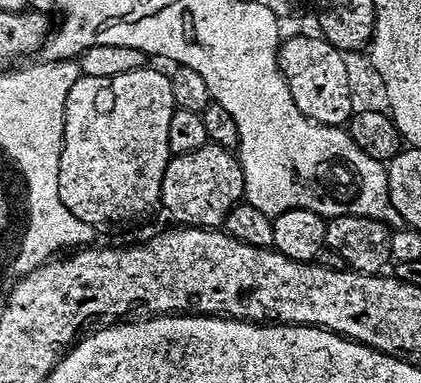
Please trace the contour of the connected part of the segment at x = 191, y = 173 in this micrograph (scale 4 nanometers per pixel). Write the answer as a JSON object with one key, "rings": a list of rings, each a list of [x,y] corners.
{"rings":[[[208,143],[197,147],[197,151],[176,153],[165,167],[165,175],[161,179],[161,205],[164,210],[167,208],[168,215],[175,220],[172,222],[180,226],[197,229],[222,226],[225,215],[229,215],[231,208],[243,200],[243,172],[239,166],[238,156],[225,147]]]}

